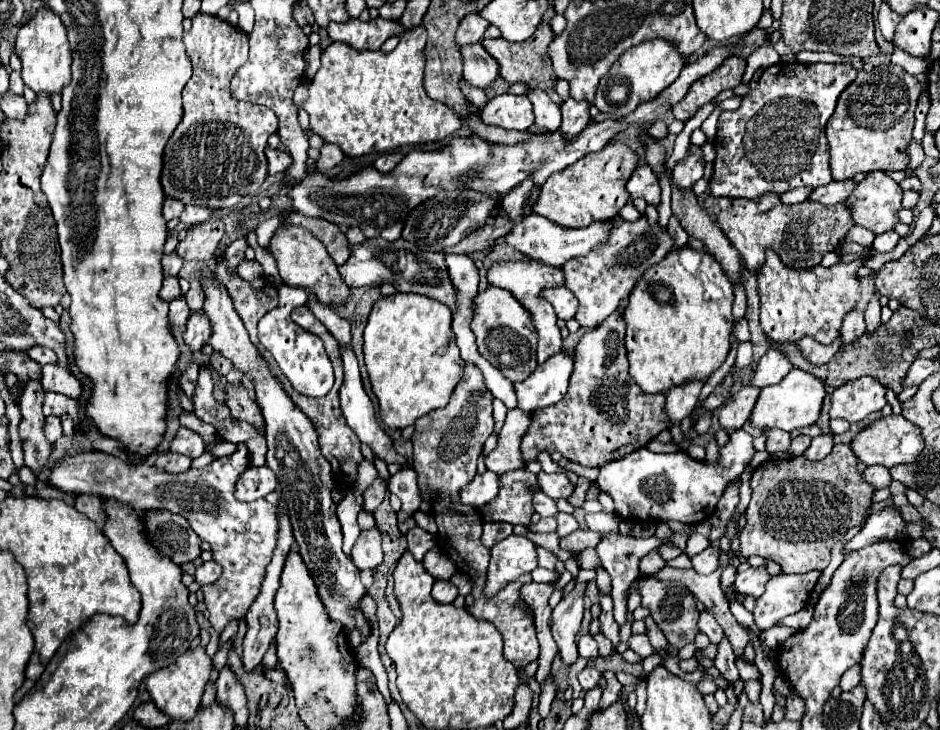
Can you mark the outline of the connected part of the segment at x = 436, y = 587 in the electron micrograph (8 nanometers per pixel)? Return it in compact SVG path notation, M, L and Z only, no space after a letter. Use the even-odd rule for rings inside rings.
M435 580L433 584L433 598L441 604L451 604L457 598L457 588L449 580Z

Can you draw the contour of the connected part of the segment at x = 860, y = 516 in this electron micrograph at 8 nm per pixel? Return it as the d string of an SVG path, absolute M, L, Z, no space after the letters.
M847 444L833 446L831 454L819 462L809 462L801 456L793 460L771 458L769 462L755 468L751 480L751 504L747 514L747 524L741 530L741 556L763 556L781 564L785 574L791 572L809 572L809 570L825 570L831 558L831 548L841 540L849 528L861 524L871 506L873 486L861 480L861 472L857 470L857 458Z

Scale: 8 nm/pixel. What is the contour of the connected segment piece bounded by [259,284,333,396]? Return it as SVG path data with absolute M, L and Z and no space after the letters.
M281 284L277 290L279 290L279 304L259 320L259 340L265 346L265 350L271 352L281 372L287 376L287 380L299 394L325 396L333 386L333 366L325 352L325 346L321 338L297 326L290 315L290 310L295 306L303 306L307 302L307 294L287 284Z

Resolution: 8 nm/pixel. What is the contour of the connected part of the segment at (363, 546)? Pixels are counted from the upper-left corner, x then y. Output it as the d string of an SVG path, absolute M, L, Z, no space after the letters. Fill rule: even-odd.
M377 528L361 530L361 534L351 550L351 560L359 570L367 570L367 568L373 570L383 562L381 534Z

